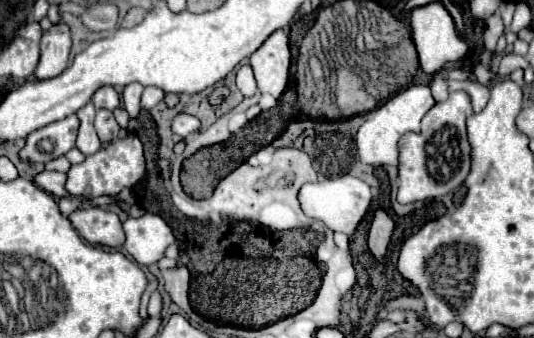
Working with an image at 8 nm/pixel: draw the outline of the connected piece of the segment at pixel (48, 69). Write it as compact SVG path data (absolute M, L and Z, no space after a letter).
M65 21L53 23L51 29L43 31L41 37L41 59L35 69L37 79L47 79L59 75L69 61L71 51L71 31Z

